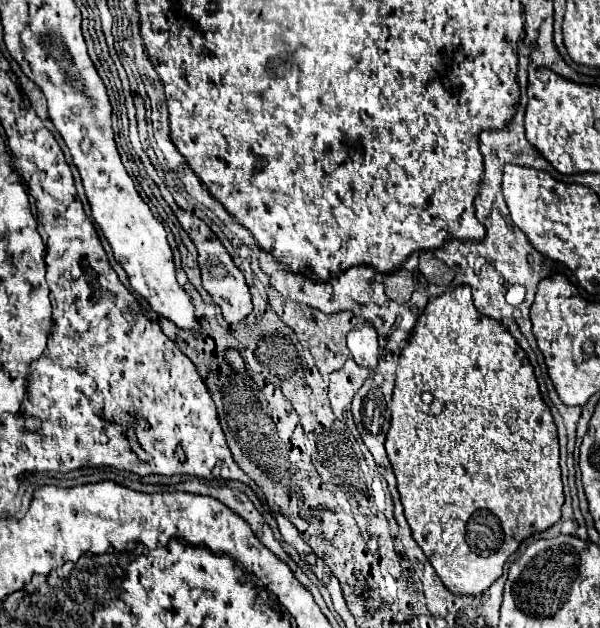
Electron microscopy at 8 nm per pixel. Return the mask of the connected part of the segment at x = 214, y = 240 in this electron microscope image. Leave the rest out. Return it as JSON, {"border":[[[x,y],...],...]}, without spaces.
{"border":[[[102,19],[102,33],[104,33],[104,37],[106,37],[110,55],[112,55],[114,63],[116,63],[116,67],[118,67],[118,75],[120,75],[120,81],[122,81],[122,85],[124,85],[126,113],[128,113],[128,119],[130,119],[130,141],[132,141],[132,145],[134,145],[136,153],[142,157],[144,167],[148,169],[148,173],[152,175],[152,179],[158,183],[158,187],[160,187],[160,191],[162,191],[162,197],[166,199],[166,203],[170,205],[170,209],[174,211],[174,215],[178,217],[182,229],[188,233],[188,237],[192,239],[192,243],[194,243],[196,249],[198,249],[198,267],[200,267],[200,275],[202,275],[202,287],[208,291],[208,295],[214,299],[214,303],[222,309],[222,317],[226,319],[226,323],[240,323],[248,313],[252,313],[252,299],[250,299],[250,291],[248,291],[248,285],[246,285],[246,281],[244,281],[244,275],[242,275],[242,271],[234,265],[230,253],[224,249],[224,245],[222,245],[220,239],[214,235],[214,231],[212,231],[202,219],[198,219],[194,213],[188,213],[188,211],[184,211],[184,209],[180,209],[180,207],[176,205],[176,201],[172,199],[170,191],[166,189],[166,185],[162,183],[162,179],[156,175],[156,171],[154,171],[154,167],[152,167],[152,163],[150,163],[150,157],[142,151],[142,145],[140,145],[140,139],[138,139],[138,131],[136,131],[136,117],[134,117],[134,115],[136,115],[136,109],[134,109],[134,103],[132,103],[132,93],[130,93],[130,87],[128,87],[128,77],[126,77],[126,71],[124,71],[124,67],[120,65],[118,55],[116,55],[116,51],[114,51],[114,39],[112,39],[112,31],[110,31],[110,29],[112,29],[112,19]]]}

